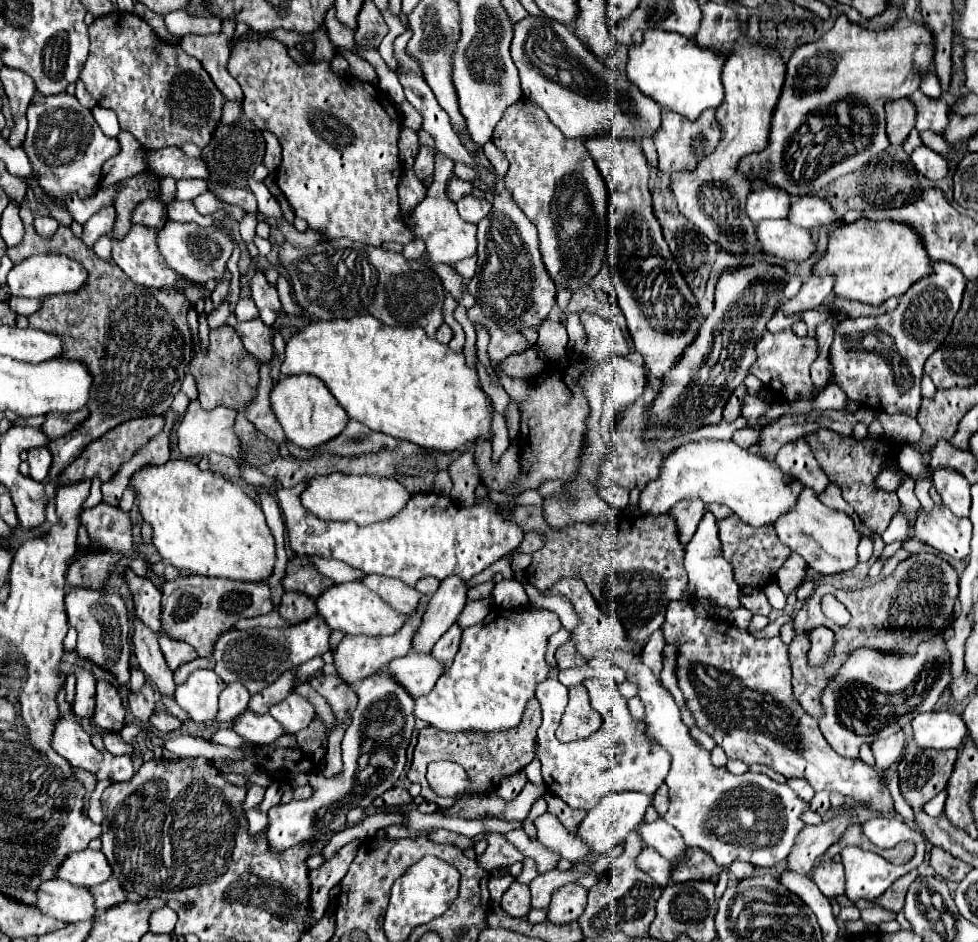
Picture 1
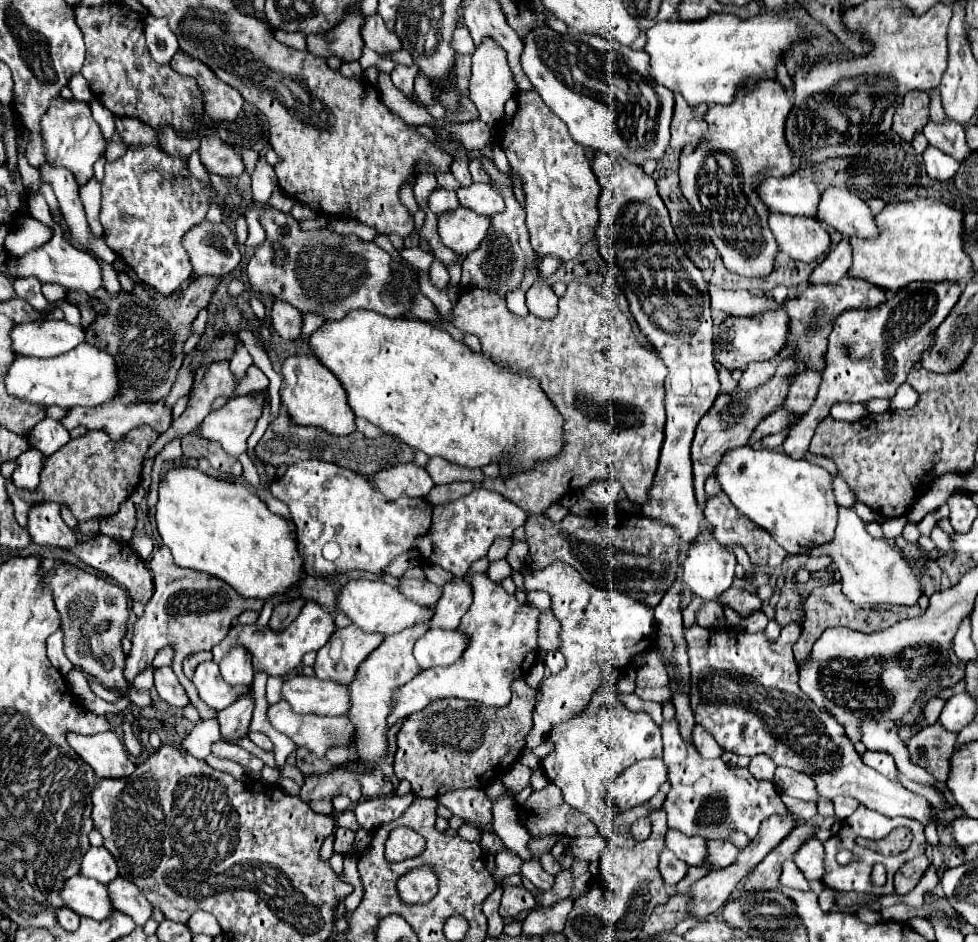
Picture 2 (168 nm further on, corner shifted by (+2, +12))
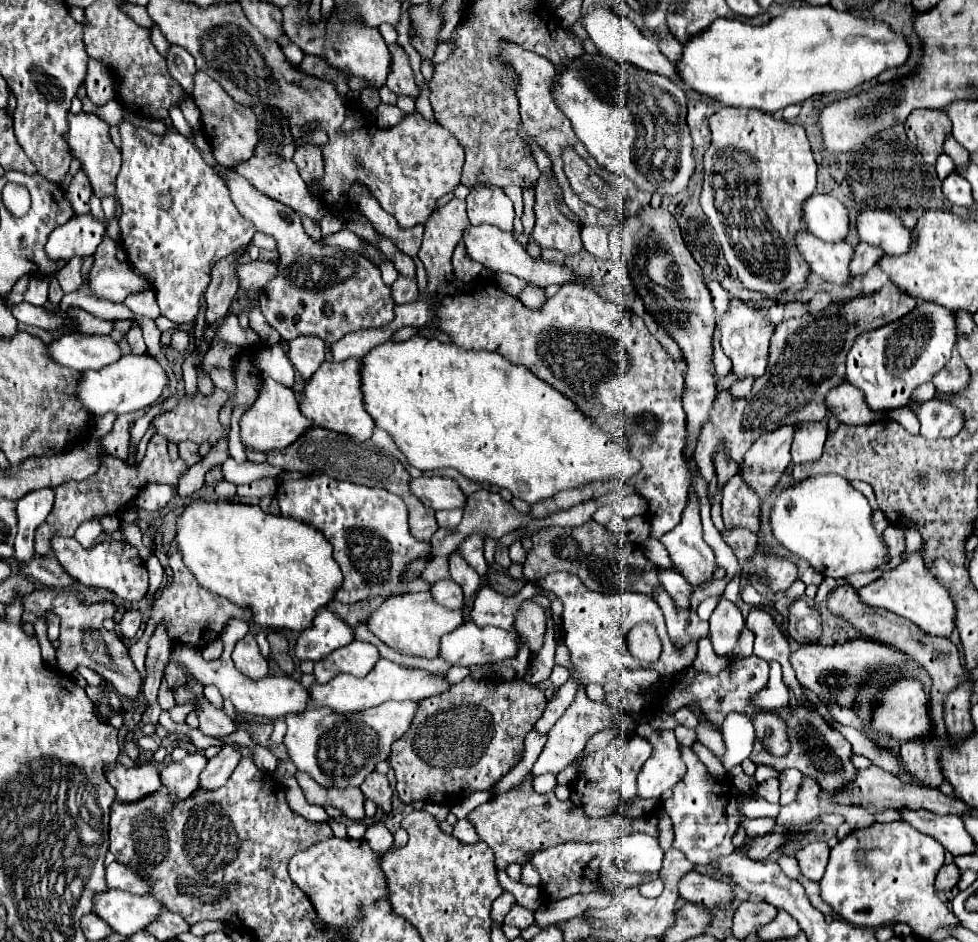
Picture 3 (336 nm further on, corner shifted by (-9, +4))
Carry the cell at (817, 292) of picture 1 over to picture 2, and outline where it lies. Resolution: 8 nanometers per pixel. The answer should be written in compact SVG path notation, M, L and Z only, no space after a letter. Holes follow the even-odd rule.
M841 239L823 259L823 263L811 273L811 283L837 283L851 267L851 243Z

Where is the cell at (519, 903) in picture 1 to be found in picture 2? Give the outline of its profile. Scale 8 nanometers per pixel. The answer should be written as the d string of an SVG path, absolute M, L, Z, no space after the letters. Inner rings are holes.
M503 887L503 897L501 897L501 917L511 917L521 911L531 911L535 907L535 897L525 889L525 887Z

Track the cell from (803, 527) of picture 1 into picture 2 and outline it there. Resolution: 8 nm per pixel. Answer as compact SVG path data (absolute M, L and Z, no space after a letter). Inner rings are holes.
M839 507L839 525L835 531L833 543L827 547L815 547L809 555L829 555L833 559L835 569L843 577L843 595L859 605L859 607L873 607L873 605L915 605L917 599L923 595L923 585L913 575L909 563L901 557L901 553L891 547L885 539L873 539L865 531L865 523L857 517L855 511Z

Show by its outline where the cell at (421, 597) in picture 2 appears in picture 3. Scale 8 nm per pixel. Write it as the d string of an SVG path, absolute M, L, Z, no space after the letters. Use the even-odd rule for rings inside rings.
M444 579L444 581L434 583L430 587L430 593L432 593L434 601L438 601L438 605L442 605L442 607L462 609L462 605L464 605L462 589L452 579Z

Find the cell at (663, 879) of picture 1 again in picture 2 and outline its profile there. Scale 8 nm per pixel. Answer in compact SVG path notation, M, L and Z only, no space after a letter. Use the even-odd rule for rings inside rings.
M669 849L663 851L661 861L659 861L659 871L665 879L665 885L677 885L685 875L687 875L687 863L677 859Z

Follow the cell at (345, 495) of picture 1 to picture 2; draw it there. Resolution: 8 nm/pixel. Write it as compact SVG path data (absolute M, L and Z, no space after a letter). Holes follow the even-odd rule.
M415 463L383 469L369 479L383 495L387 495L387 499L399 499L403 495L425 497L435 487L431 475Z

